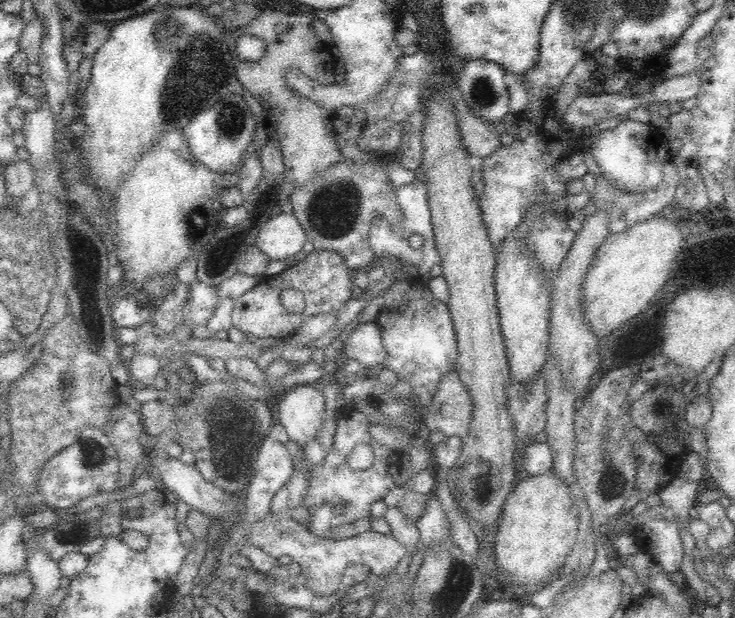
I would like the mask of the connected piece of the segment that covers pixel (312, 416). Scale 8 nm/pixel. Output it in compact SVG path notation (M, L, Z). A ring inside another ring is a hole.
M296 384L279 402L279 421L287 430L289 440L304 447L322 428L325 396L320 384Z

